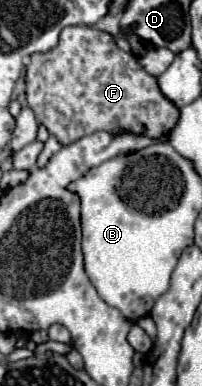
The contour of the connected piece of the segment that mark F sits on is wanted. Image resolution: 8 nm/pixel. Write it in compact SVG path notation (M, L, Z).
M66 26L60 32L56 48L30 56L26 70L26 96L28 106L36 114L36 120L44 124L48 132L64 146L98 130L134 134L146 130L146 136L158 138L168 134L178 122L178 108L162 94L156 78L136 62L134 54L120 50L112 34L92 26Z

